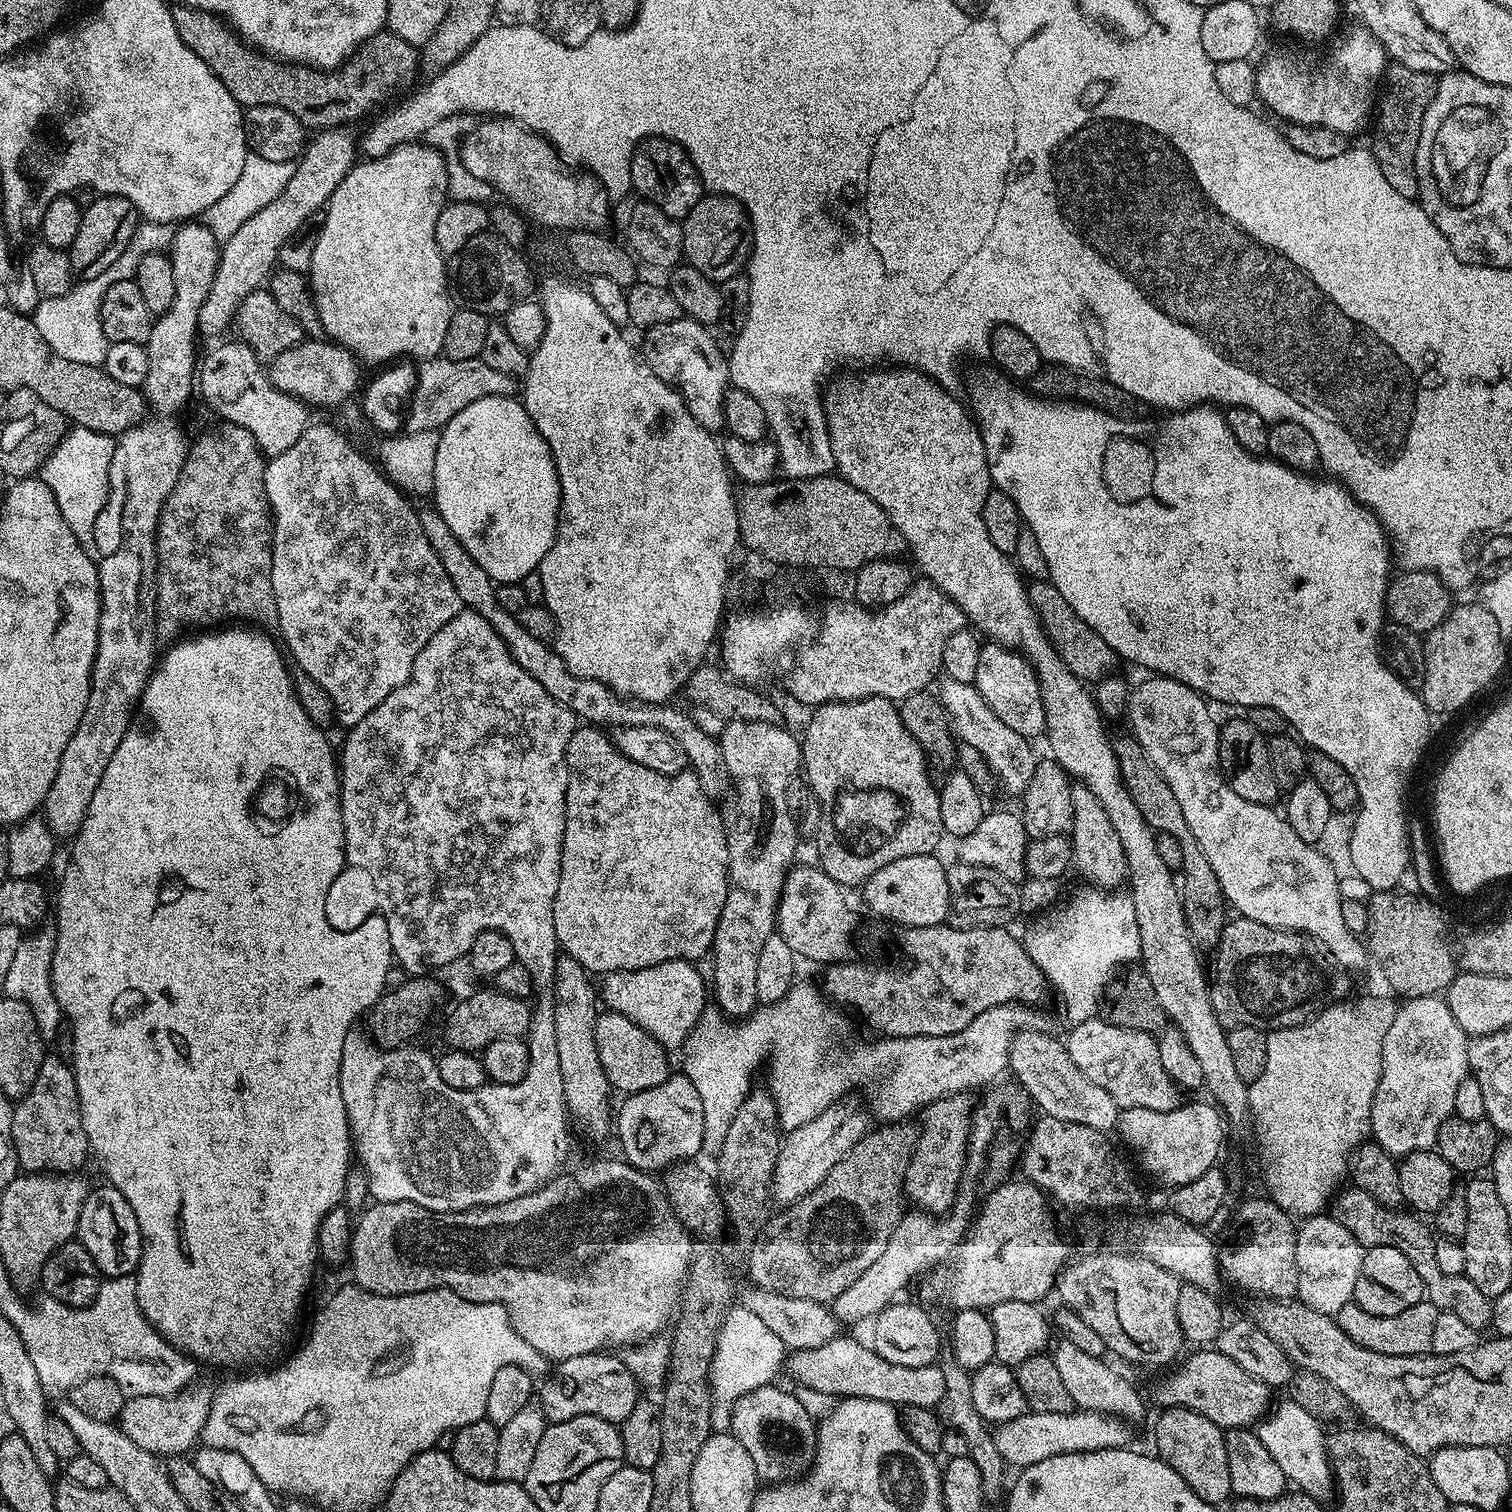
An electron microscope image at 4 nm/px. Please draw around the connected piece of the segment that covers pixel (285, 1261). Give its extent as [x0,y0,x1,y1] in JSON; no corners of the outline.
[52,626,394,1368]

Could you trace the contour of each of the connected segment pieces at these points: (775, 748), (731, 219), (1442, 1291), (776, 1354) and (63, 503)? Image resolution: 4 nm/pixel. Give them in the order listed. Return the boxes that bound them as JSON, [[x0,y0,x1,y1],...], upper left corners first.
[[719,720,802,792],[683,194,752,282],[1335,1186,1493,1330],[710,1306,786,1432],[42,426,116,550]]

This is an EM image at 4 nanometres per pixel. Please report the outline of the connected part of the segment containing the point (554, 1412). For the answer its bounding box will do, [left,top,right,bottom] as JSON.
[538,1350,642,1426]

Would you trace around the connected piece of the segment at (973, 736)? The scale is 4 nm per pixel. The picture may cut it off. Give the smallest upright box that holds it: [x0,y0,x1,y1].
[938,675,1038,798]

